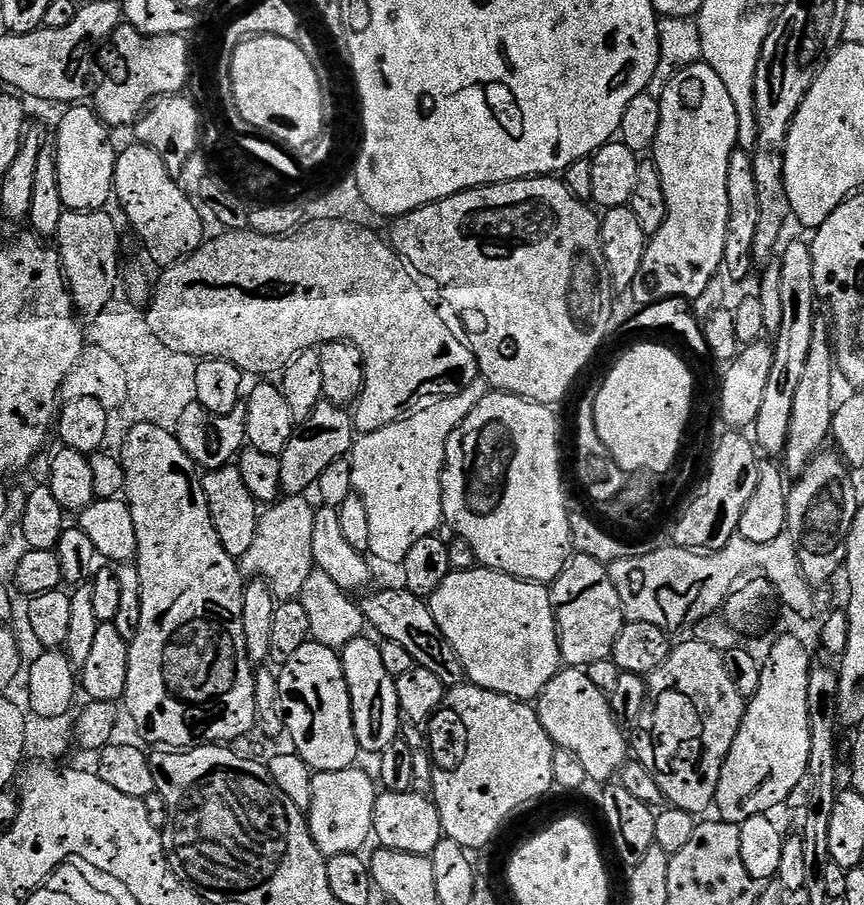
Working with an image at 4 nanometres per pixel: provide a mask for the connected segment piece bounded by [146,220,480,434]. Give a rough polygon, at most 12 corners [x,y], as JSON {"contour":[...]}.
{"contour":[[350,220],[221,231],[159,273],[178,354],[279,373],[362,350],[360,434],[480,375]]}

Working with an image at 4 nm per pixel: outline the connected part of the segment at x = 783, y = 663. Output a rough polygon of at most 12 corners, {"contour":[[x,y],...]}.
{"contour":[[763,657],[718,778],[719,819],[785,803],[808,776],[814,661]]}

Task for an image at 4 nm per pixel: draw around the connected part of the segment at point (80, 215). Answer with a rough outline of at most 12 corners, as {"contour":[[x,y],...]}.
{"contour":[[107,211],[62,214],[54,237],[81,317],[117,295]]}

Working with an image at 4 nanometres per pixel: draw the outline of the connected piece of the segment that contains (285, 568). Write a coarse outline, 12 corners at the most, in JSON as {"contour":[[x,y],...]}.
{"contour":[[285,495],[260,516],[243,571],[277,601],[314,571],[317,509]]}

